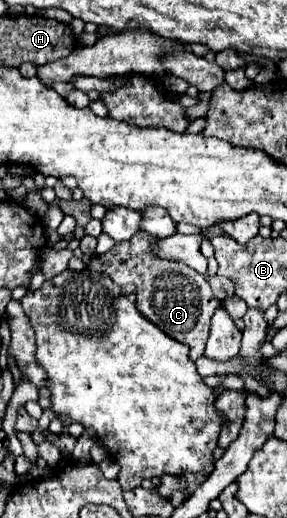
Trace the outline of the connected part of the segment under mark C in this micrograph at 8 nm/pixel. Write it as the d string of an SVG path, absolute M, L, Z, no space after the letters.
M140 231L130 241L116 243L108 253L94 255L86 269L92 273L108 275L120 287L122 295L134 291L138 311L158 329L162 329L168 337L186 343L190 347L190 359L196 361L204 353L210 333L210 319L220 307L220 301L214 297L210 283L204 279L204 275L180 261L168 261L158 257L152 249L156 243L158 237Z

